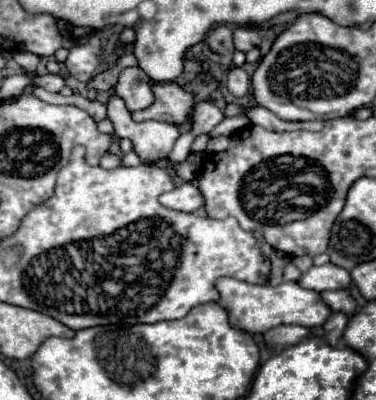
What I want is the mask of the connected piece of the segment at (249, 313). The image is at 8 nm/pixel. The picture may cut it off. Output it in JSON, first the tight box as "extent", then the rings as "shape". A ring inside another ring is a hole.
{"extent":[216,277,332,335],"shape":[[[220,277],[216,287],[220,289],[220,305],[224,305],[232,313],[232,325],[250,331],[252,335],[266,333],[268,329],[284,323],[304,325],[310,329],[322,327],[332,313],[330,307],[322,301],[320,293],[304,289],[294,281],[282,281],[280,285],[250,285],[246,281]]]}

